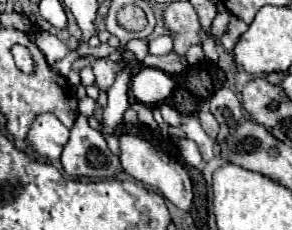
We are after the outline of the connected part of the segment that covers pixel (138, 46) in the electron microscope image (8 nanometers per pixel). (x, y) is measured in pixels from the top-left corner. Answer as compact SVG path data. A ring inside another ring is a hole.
M131 40L125 48L135 54L138 62L142 62L143 58L147 56L147 42L145 40Z

